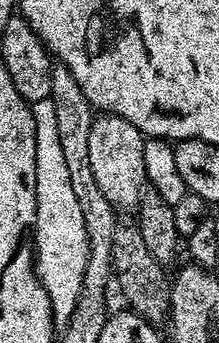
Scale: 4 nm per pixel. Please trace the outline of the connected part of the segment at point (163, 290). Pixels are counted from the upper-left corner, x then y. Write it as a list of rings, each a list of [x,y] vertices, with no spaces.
[[[118,220],[111,235],[111,255],[115,285],[116,288],[117,285],[121,288],[122,295],[129,300],[126,301],[128,308],[150,323],[164,322],[169,316],[169,286],[171,281],[167,276],[166,266],[159,264],[155,255],[151,255],[136,220]]]

